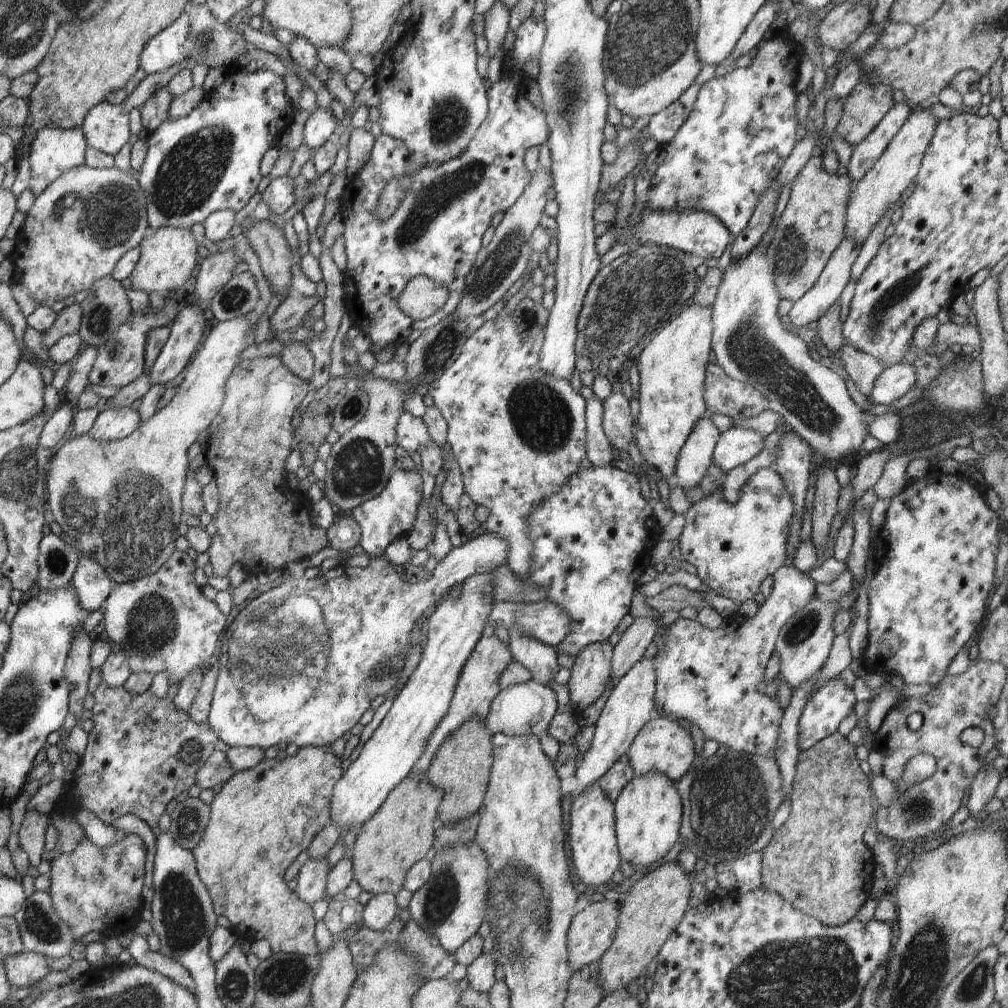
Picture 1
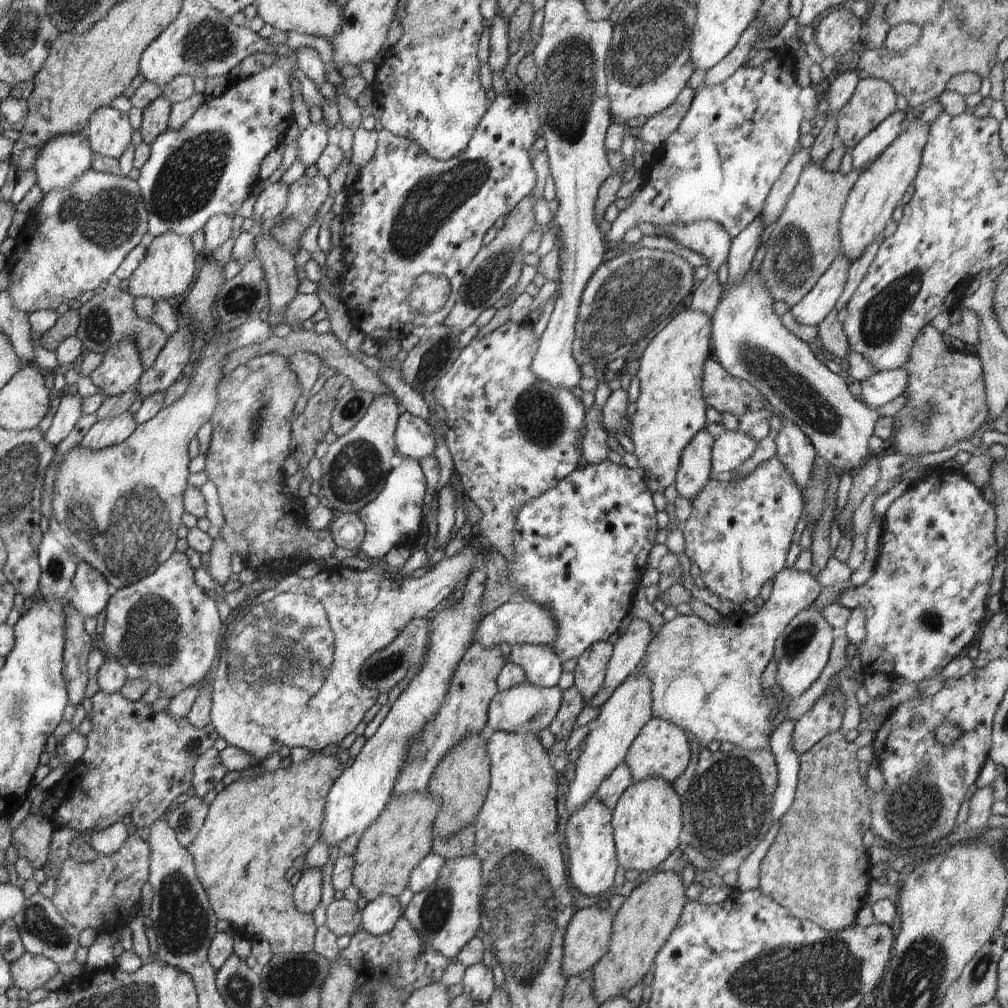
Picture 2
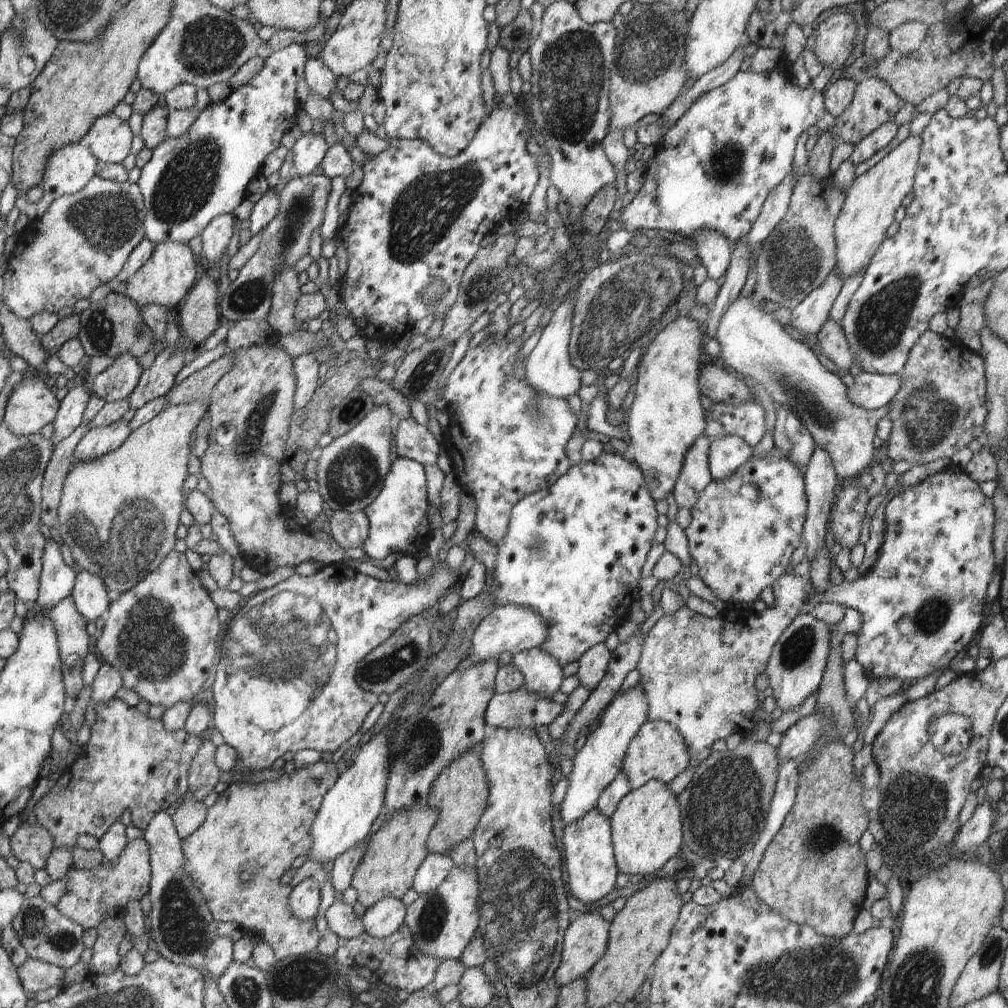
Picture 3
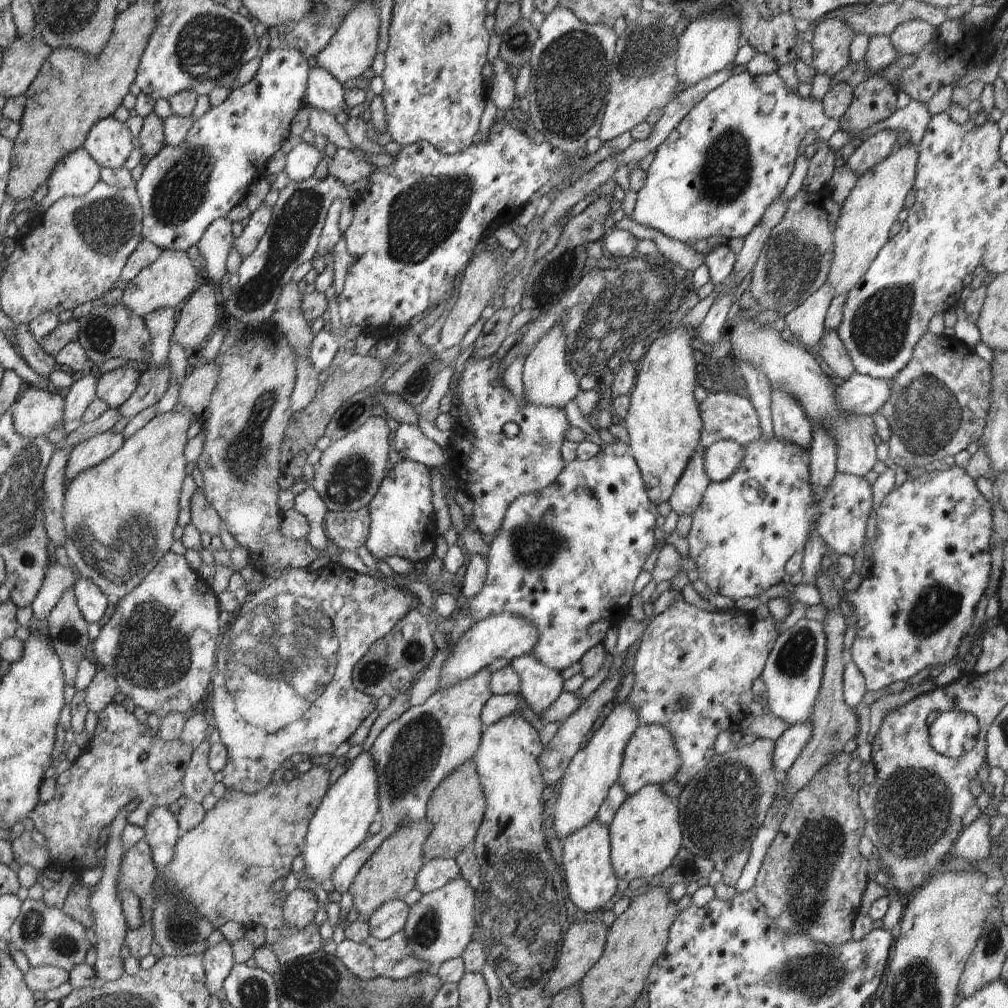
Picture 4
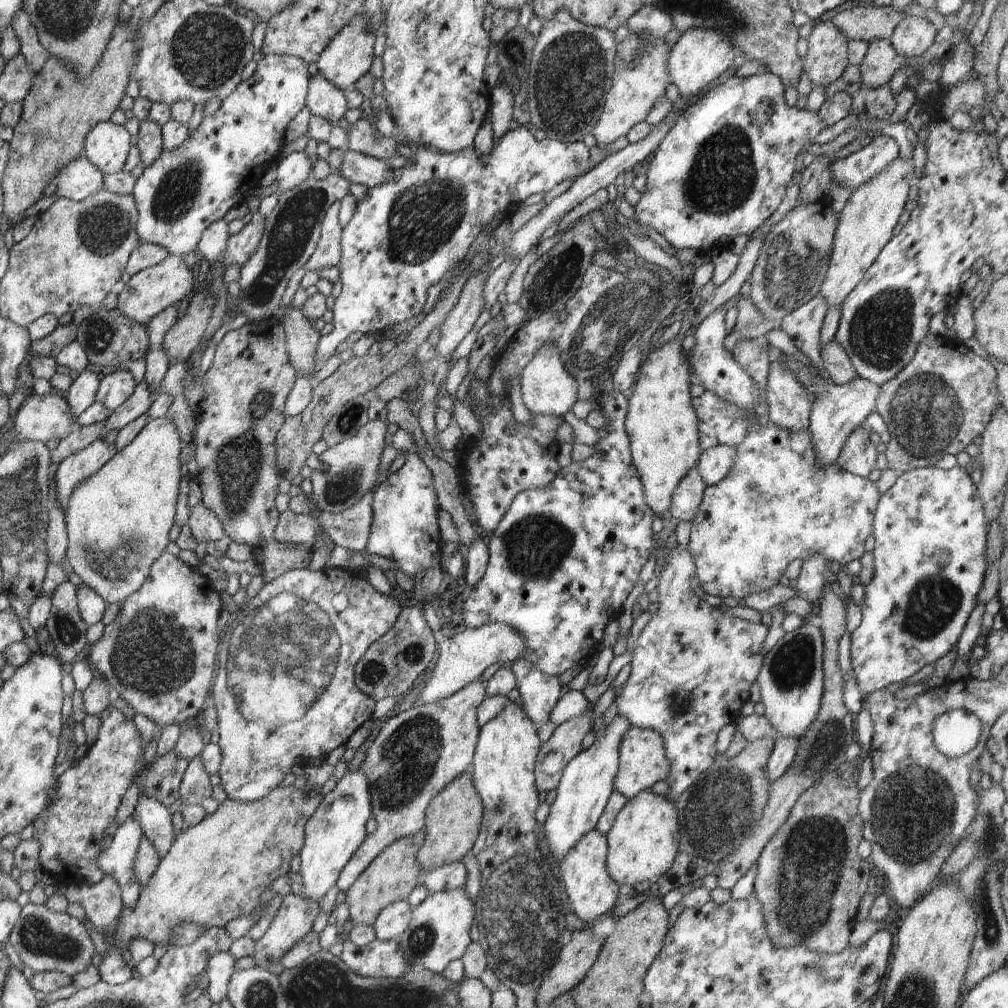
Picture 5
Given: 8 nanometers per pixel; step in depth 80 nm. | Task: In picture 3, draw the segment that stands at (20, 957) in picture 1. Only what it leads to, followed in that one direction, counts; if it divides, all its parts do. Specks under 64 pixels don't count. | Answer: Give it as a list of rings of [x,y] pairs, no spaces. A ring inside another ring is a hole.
[[[27,957],[25,963],[17,967],[20,984],[25,991],[40,992],[63,982],[65,969],[44,961]]]

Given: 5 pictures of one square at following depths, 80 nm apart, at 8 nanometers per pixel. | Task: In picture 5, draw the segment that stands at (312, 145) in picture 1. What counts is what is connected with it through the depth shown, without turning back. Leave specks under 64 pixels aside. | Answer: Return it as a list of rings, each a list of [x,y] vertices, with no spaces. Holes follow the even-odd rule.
[[[302,150],[302,152],[294,152],[285,156],[278,164],[276,168],[276,190],[274,194],[278,196],[278,199],[284,192],[292,190],[312,177],[313,164],[308,158],[308,154]]]

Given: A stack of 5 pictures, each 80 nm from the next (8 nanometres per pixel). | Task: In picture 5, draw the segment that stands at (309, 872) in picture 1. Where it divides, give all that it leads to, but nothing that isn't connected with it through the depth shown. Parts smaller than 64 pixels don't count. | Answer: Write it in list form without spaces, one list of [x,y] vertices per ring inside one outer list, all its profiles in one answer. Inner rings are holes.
[[[293,893],[285,895],[282,900],[282,906],[280,906],[280,909],[276,912],[270,928],[268,928],[266,934],[264,934],[260,940],[255,942],[253,959],[256,966],[262,968],[262,970],[270,970],[270,966],[272,966],[274,962],[282,964],[284,954],[286,954],[298,940],[302,940],[304,936],[307,936],[313,931],[313,923],[319,915],[319,908],[320,904],[314,902],[314,900],[310,900],[310,898],[304,900],[304,896]]]

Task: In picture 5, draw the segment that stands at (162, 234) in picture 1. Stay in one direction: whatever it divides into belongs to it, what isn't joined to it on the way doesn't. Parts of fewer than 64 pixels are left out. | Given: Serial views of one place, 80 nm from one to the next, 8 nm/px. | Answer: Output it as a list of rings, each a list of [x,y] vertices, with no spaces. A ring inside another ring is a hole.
[[[170,254],[160,264],[146,268],[128,280],[128,284],[124,286],[124,290],[118,296],[117,310],[126,318],[146,326],[156,314],[160,314],[162,310],[166,310],[170,306],[177,306],[185,296],[192,292],[192,284],[194,284],[192,274],[184,257]]]

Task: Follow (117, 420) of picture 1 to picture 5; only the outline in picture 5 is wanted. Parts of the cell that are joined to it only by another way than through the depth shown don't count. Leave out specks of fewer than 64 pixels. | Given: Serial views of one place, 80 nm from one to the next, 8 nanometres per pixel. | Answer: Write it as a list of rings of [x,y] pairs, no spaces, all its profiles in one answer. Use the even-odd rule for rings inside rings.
[[[97,439],[90,446],[86,446],[80,452],[74,452],[72,456],[64,458],[54,472],[54,484],[56,484],[56,498],[60,508],[66,514],[68,502],[74,488],[94,476],[106,462],[112,460],[117,454],[115,444],[108,444],[104,439]]]

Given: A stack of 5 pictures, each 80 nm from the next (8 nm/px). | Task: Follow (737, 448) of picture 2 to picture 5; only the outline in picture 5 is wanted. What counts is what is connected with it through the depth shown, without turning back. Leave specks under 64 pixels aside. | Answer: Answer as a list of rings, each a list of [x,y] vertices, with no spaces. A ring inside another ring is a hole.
[[[714,446],[703,450],[698,458],[696,470],[706,486],[714,486],[730,473],[736,463],[736,447]]]

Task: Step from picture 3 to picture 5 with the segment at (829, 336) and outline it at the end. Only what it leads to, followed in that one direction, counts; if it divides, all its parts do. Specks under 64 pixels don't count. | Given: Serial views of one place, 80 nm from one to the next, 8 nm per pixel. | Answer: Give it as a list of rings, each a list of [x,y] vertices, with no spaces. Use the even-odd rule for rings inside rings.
[[[832,341],[821,350],[823,367],[830,375],[835,385],[844,385],[856,378],[850,358],[840,348],[838,342]]]

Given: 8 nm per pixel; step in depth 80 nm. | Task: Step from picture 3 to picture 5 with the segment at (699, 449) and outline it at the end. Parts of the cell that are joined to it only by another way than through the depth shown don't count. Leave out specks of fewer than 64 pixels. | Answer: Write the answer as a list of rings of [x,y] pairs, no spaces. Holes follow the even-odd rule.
[[[696,465],[692,470],[688,470],[688,474],[678,482],[676,490],[673,492],[672,502],[670,504],[670,513],[673,518],[680,522],[692,522],[700,510],[706,484]]]

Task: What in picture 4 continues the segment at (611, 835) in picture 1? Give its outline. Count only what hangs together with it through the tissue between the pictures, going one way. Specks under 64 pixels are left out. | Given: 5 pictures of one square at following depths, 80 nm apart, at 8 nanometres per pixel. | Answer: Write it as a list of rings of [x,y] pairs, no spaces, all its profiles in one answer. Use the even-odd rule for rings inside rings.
[[[597,818],[592,819],[584,827],[568,835],[562,842],[563,863],[561,869],[566,874],[565,888],[571,901],[582,912],[599,914],[606,902],[619,893],[617,874],[611,861],[609,827],[605,827]]]

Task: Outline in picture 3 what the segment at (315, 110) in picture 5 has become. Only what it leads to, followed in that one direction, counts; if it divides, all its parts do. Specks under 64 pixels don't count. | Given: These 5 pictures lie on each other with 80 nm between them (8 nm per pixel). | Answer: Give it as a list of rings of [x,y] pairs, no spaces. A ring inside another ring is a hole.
[[[310,52],[304,63],[304,80],[308,83],[310,91],[328,99],[331,92],[338,90],[336,87],[337,76],[324,64],[316,52]]]

